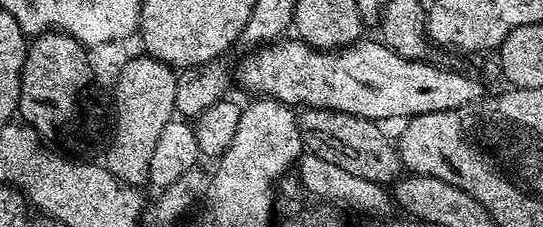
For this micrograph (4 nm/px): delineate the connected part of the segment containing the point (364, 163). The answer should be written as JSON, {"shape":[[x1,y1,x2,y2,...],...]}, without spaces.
{"shape":[[326,108,300,109,297,125,302,145,312,155,324,158,327,162,335,162,351,174,359,178,367,178,367,182,392,186,401,179,403,165,397,153,397,145,384,132,382,125,375,120,368,120,355,114,343,114]]}

